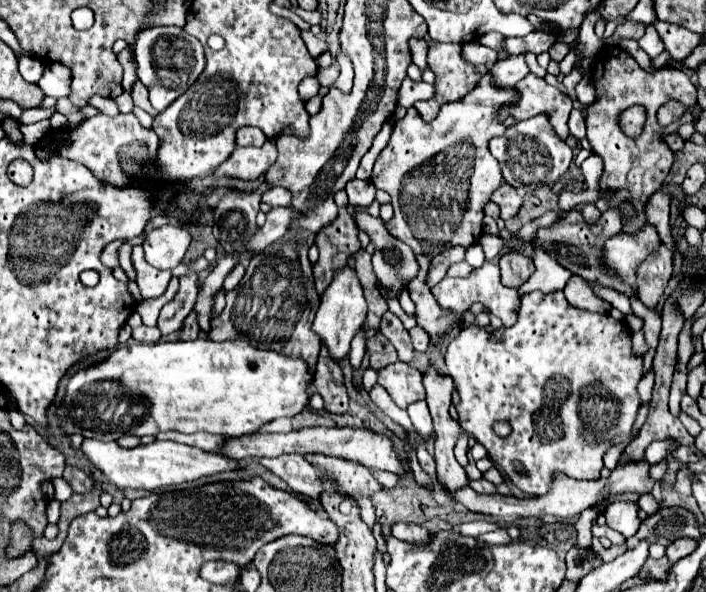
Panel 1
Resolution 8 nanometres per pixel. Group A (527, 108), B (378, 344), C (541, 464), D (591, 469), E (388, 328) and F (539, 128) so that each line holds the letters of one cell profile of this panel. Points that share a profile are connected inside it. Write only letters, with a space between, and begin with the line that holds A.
A
B
C D
E
F

